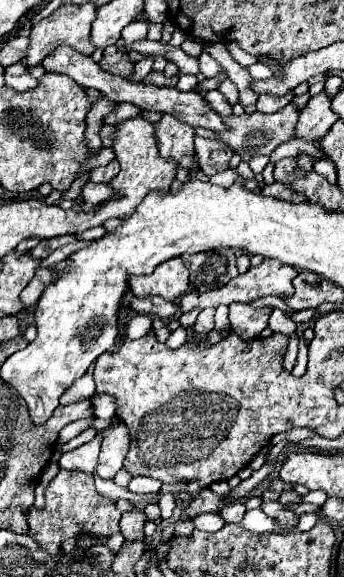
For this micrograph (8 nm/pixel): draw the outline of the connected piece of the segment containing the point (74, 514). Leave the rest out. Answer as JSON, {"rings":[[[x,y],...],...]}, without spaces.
{"rings":[[[61,469],[55,479],[45,489],[45,507],[29,507],[25,511],[29,523],[29,535],[37,541],[39,549],[47,551],[51,557],[59,555],[61,543],[69,537],[79,535],[95,535],[95,537],[111,537],[119,533],[121,511],[117,511],[115,503],[101,493],[97,493],[93,485],[93,475],[83,471],[65,471]]]}

